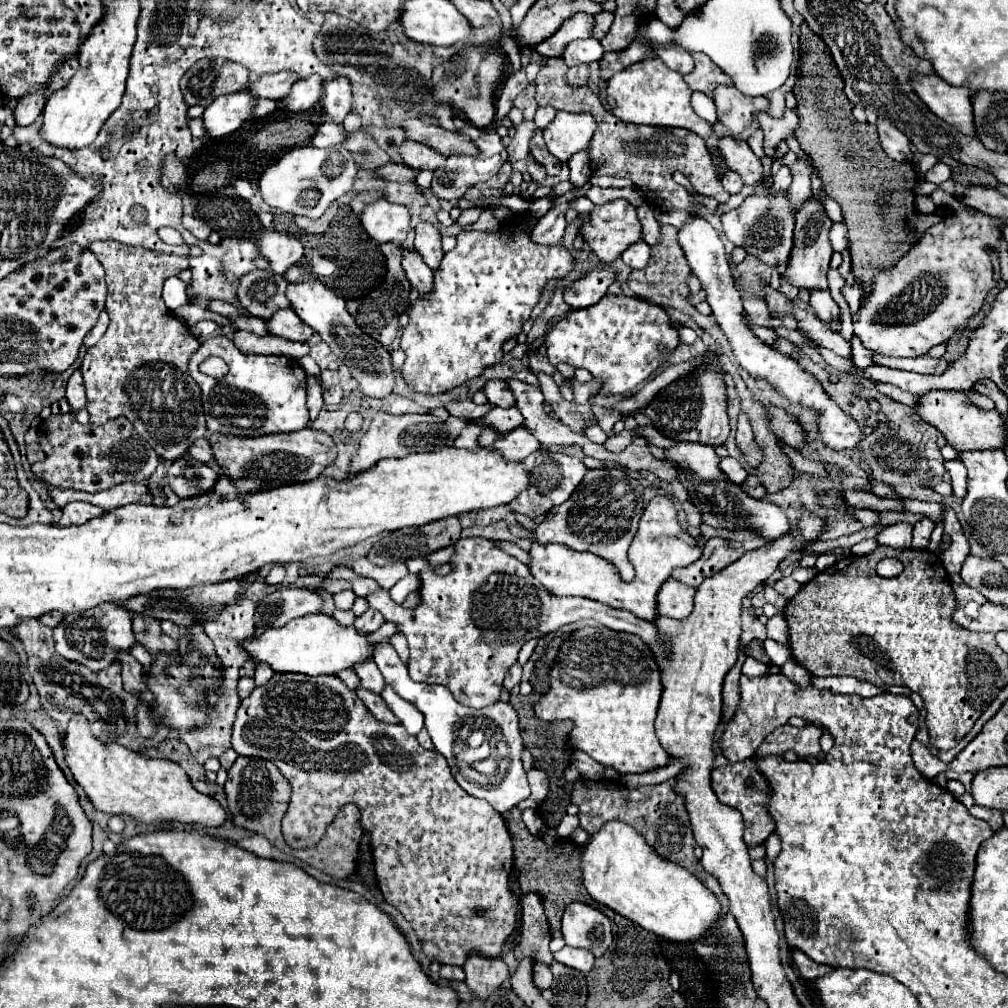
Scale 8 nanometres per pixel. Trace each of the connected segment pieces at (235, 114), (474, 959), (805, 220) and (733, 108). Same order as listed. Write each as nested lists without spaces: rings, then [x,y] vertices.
[[[241,90],[241,94],[229,94],[217,98],[203,112],[203,128],[207,138],[215,140],[239,130],[243,120],[251,114],[253,104],[255,98],[247,90]]]
[[[473,954],[463,964],[465,984],[473,992],[475,998],[485,1000],[493,990],[497,990],[503,980],[509,978],[509,968],[501,958],[485,958]]]
[[[811,196],[805,200],[805,204],[797,212],[797,224],[795,224],[795,250],[791,254],[791,262],[787,266],[787,274],[783,280],[791,282],[797,288],[817,288],[817,290],[827,290],[827,270],[829,270],[829,260],[833,256],[831,242],[829,242],[829,230],[831,230],[831,220],[825,214],[823,204],[819,202],[817,196]]]
[[[717,86],[715,88],[715,106],[717,106],[717,118],[721,124],[725,124],[731,134],[741,134],[751,124],[753,112],[765,112],[769,108],[769,102],[761,98],[751,98],[735,90],[735,86]]]

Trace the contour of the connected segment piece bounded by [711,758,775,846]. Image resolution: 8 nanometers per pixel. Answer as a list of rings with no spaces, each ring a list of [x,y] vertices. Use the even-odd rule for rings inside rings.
[[[751,758],[751,760],[743,760],[743,762],[735,762],[735,764],[725,764],[711,772],[711,788],[717,794],[719,802],[737,808],[743,816],[747,846],[763,844],[769,838],[769,834],[775,830],[775,824],[771,824],[771,816],[767,814],[767,800],[769,800],[771,788],[767,784],[767,780],[763,778],[763,774],[757,770],[755,762],[757,760]]]

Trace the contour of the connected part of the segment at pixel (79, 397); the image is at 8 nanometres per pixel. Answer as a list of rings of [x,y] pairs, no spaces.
[[[75,370],[67,382],[67,400],[71,404],[73,410],[81,410],[87,406],[85,400],[85,386],[83,386],[83,376],[79,374],[79,370]]]

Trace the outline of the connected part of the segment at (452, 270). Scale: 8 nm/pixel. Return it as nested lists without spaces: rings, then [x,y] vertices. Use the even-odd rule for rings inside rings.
[[[503,228],[499,234],[463,230],[457,236],[457,246],[451,252],[445,252],[441,266],[435,270],[433,290],[429,294],[419,294],[415,304],[407,308],[409,324],[403,330],[399,344],[407,354],[401,368],[405,384],[415,392],[443,394],[497,364],[503,358],[503,342],[521,332],[523,322],[529,320],[541,298],[545,282],[569,274],[571,268],[573,256],[563,246],[533,244],[527,234],[521,234],[515,228]]]

